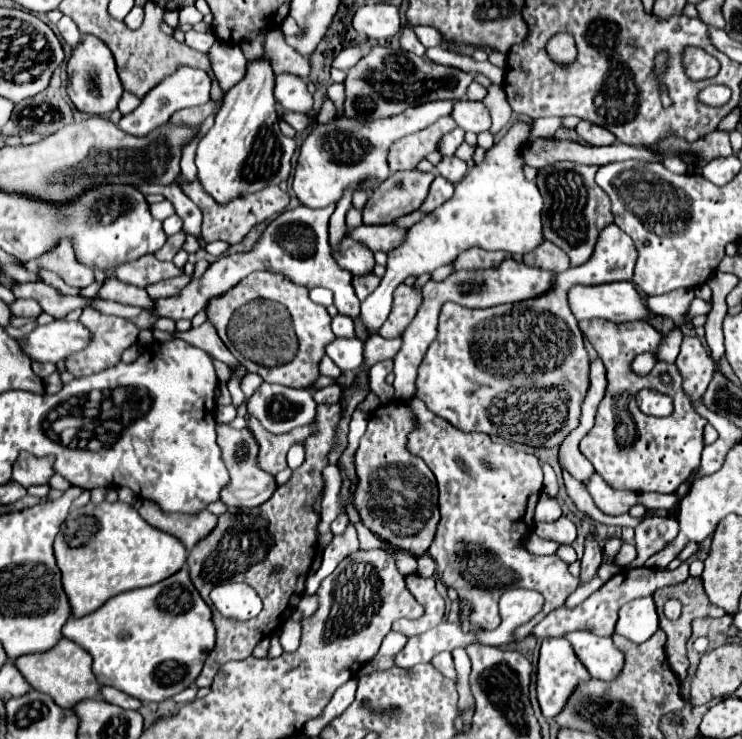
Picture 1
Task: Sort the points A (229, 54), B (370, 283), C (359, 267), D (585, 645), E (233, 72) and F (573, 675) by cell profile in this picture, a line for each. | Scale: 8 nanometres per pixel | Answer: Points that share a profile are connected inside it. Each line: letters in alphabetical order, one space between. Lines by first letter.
A E
B
C
D
F

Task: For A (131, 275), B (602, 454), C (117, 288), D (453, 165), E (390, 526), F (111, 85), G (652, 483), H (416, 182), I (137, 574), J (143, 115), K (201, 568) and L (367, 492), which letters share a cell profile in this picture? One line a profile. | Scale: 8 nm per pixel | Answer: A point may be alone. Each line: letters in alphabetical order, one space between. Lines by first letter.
A
B G
C
D
E L
F
H
I
J
K

